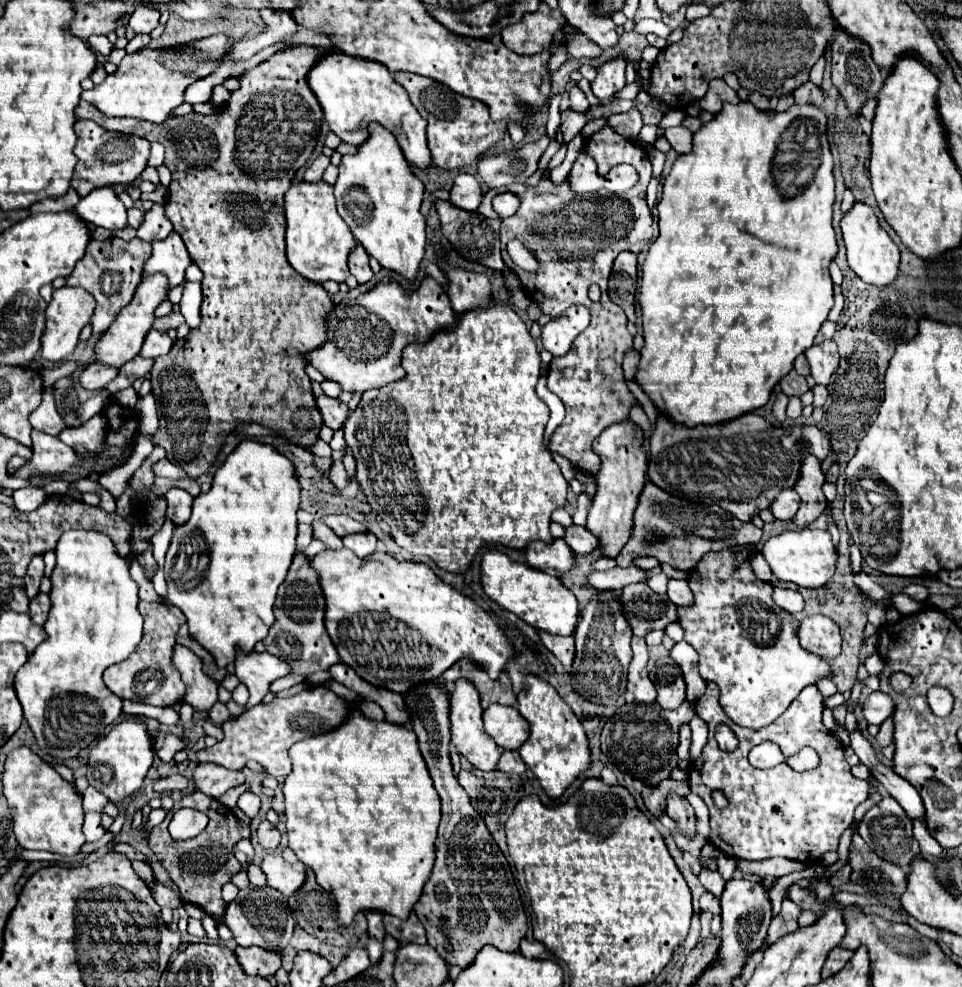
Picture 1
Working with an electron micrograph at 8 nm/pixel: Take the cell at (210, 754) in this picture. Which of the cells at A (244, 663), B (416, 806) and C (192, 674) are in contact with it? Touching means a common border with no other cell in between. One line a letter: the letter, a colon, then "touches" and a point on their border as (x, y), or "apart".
A: touches (253, 706)
B: touches (307, 738)
C: apart

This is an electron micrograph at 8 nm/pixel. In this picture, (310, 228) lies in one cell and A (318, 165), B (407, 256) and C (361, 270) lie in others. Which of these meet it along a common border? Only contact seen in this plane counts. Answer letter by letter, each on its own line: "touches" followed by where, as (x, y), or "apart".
A: touches (312, 181)
B: touches (341, 216)
C: touches (347, 259)

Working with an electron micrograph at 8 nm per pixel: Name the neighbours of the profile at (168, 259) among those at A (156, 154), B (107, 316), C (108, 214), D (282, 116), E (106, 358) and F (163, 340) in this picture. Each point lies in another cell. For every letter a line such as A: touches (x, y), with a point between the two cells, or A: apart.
A: apart
B: touches (146, 260)
C: apart
D: touches (184, 245)
E: touches (161, 275)
F: apart

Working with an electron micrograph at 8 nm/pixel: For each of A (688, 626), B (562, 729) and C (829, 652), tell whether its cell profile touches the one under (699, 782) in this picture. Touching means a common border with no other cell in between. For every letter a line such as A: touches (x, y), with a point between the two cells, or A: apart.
A: touches (745, 726)
B: apart
C: apart

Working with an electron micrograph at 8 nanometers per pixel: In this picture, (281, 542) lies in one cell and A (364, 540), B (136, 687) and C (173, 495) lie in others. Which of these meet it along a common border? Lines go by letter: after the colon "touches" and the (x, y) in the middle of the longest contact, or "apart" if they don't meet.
A: apart
B: touches (181, 611)
C: touches (189, 514)

